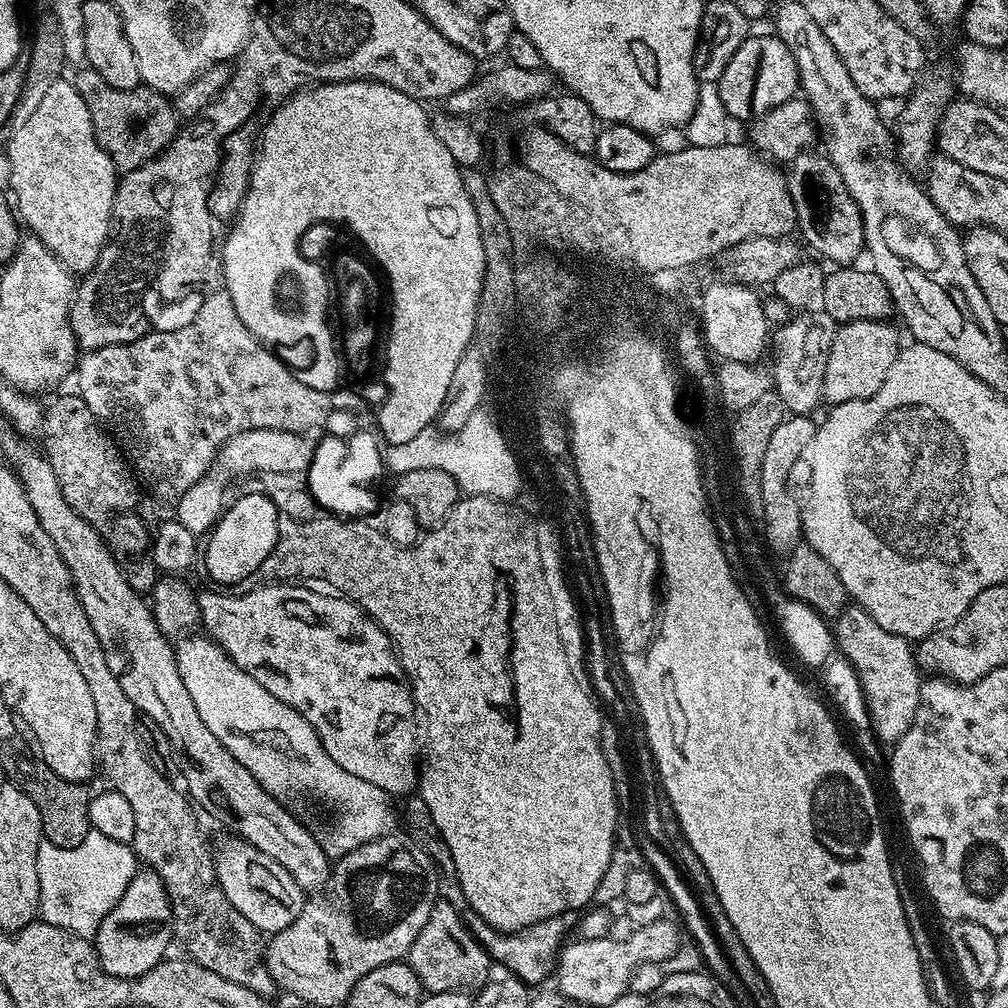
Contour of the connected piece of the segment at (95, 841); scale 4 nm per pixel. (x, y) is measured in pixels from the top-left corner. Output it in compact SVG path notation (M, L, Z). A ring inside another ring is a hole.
M88 832L81 844L59 848L47 842L38 850L40 916L43 923L70 930L79 936L95 937L96 927L126 894L126 886L138 871L136 853L129 845L114 842L106 834Z

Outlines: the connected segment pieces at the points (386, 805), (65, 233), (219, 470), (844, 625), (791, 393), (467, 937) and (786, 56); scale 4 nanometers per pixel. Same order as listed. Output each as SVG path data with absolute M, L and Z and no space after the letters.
M204 634L196 635L179 641L176 648L178 674L182 674L182 682L186 682L186 690L190 690L190 698L194 698L194 706L198 706L202 722L210 726L214 738L218 738L218 742L222 742L222 746L226 746L226 750L230 750L230 754L234 754L234 758L238 758L238 762L242 762L242 766L246 766L246 770L258 778L260 785L270 795L281 802L287 801L287 796L324 796L325 802L332 804L336 811L336 817L332 820L333 848L330 848L331 855L336 858L393 831L394 800L386 790L374 786L374 782L362 782L362 778L354 778L354 774L342 770L342 766L338 766L330 754L326 754L326 746L322 746L314 726L310 726L310 722L298 714L298 710L286 706L286 702L278 702L278 698L274 698L266 686L243 672L215 640Z
M71 79L55 80L48 87L46 94L42 97L42 102L38 102L34 114L30 114L30 118L26 118L26 122L22 126L18 126L18 130L14 130L14 134L8 139L6 154L10 158L10 182L12 183L10 192L14 197L14 208L22 221L23 227L31 235L39 238L61 260L69 272L83 274L90 271L94 262L98 262L98 254L104 249L104 244L108 241L110 235L112 203L116 197L116 166L113 164L111 156L107 156L102 150L102 146L97 142L94 126L90 122L90 110L86 110L86 102L82 102L82 94L78 94L75 83Z
M255 428L232 435L216 453L207 475L180 496L179 502L174 506L174 519L186 526L186 530L190 530L193 537L203 537L210 533L220 520L226 506L226 484L230 480L254 472L303 475L311 466L315 448L315 439L307 433Z
M859 606L845 610L834 624L837 648L853 665L861 680L871 730L881 745L894 746L910 730L920 705L922 673L916 666L913 645L890 630L882 630L874 618Z
M823 310L817 311L816 324L808 314L793 316L796 317L786 321L777 332L775 329L770 336L772 383L789 413L807 416L822 404L828 347L832 345L838 325Z
M437 899L434 910L430 910L430 918L426 918L426 926L422 926L418 938L414 938L414 942L408 951L406 962L414 970L414 974L418 974L420 985L424 987L425 993L428 994L434 992L468 992L469 990L479 990L489 983L491 976L488 975L491 974L492 968L494 969L492 957L476 941L471 930L464 925L460 912L454 910L454 906L450 906L450 902L442 899Z
M749 35L748 39L738 46L734 58L726 66L718 81L722 94L722 106L726 106L729 117L733 121L746 120L764 116L768 111L781 106L782 102L797 95L800 79L798 66L794 62L794 54L782 42L779 36Z

